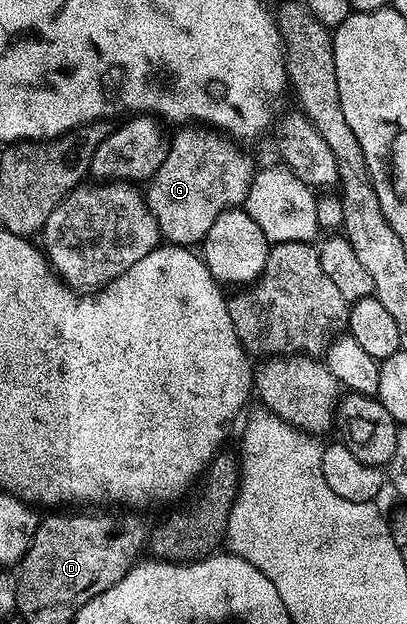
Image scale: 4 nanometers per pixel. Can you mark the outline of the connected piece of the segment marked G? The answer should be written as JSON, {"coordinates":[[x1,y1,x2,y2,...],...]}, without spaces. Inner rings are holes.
{"coordinates":[[184,125,179,128,180,131,170,139,170,146,166,153,166,161,162,161,162,165,157,169,155,175,150,180,152,188,146,191,149,209,156,215,157,223,160,226,161,236,169,244,172,245,196,245,204,240,206,233,210,233,210,225,214,225,214,221,218,221,221,213,228,210,229,207,240,207,248,195,248,190,251,187,254,176,254,168,252,169,252,159,239,147,235,138,229,137,227,134,221,133,219,130,213,129,208,125]]}

